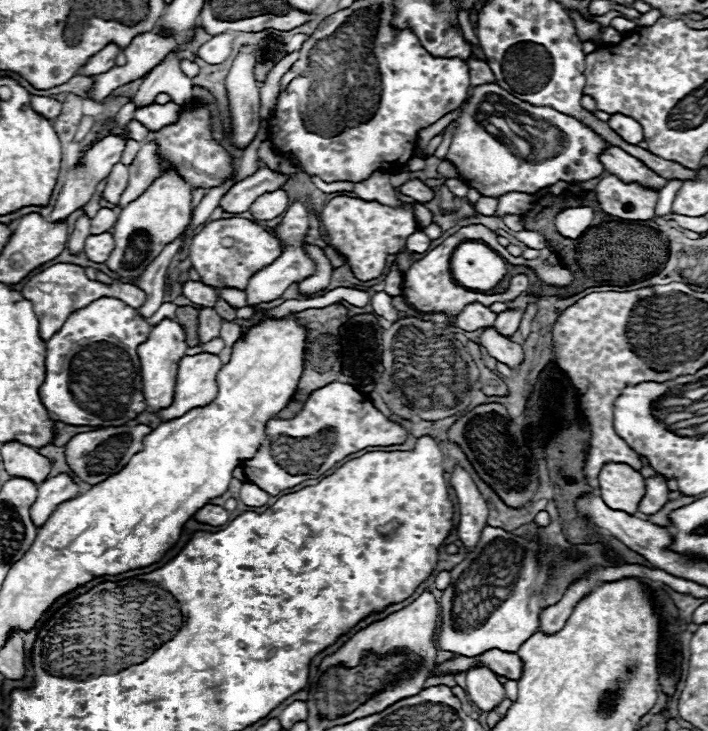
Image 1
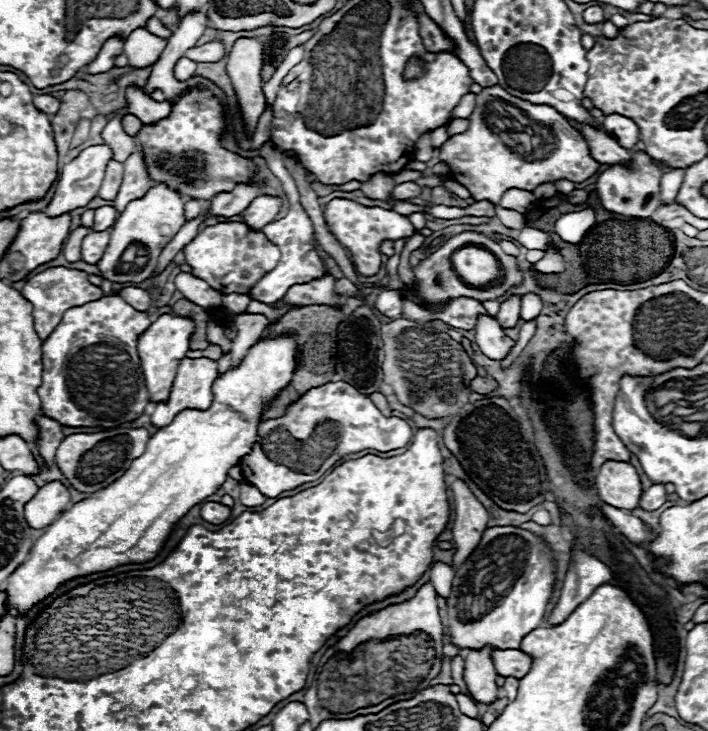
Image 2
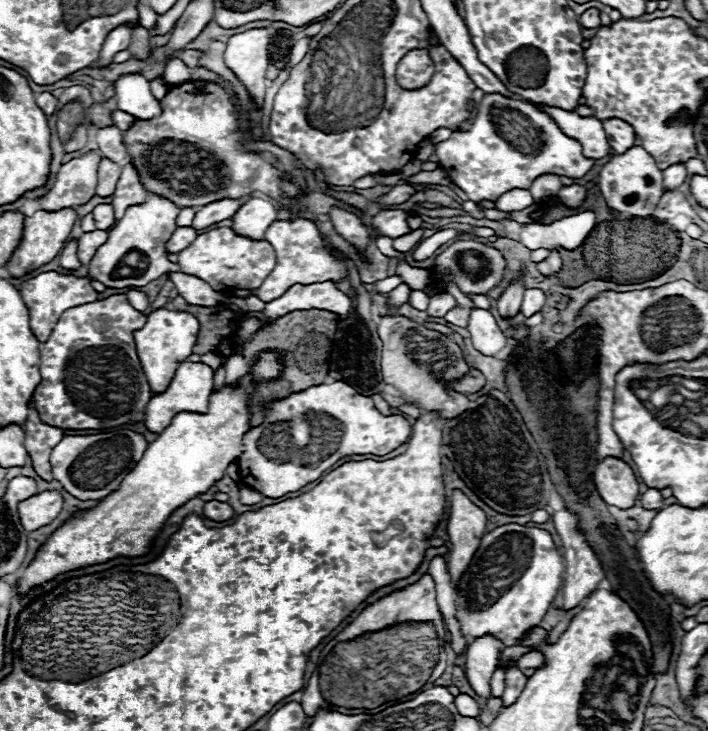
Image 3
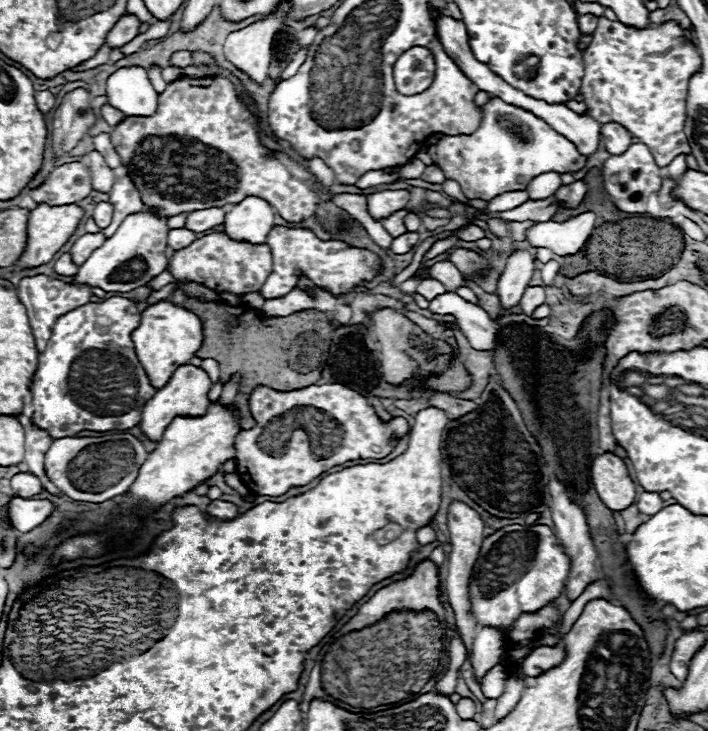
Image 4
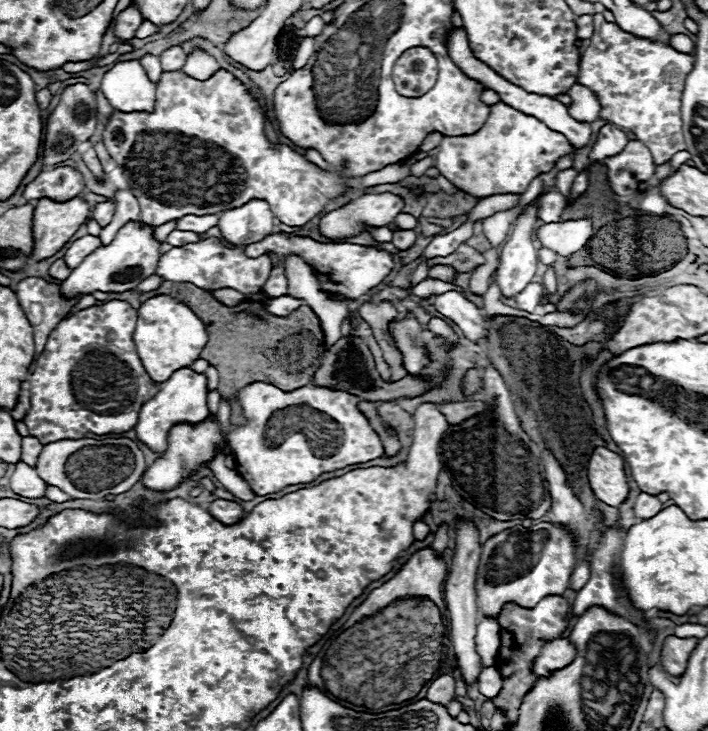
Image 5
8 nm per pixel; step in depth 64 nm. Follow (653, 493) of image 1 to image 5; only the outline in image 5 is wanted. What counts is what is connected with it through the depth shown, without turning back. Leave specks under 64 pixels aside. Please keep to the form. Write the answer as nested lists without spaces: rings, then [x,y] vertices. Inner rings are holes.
[[[642,492],[642,494],[636,498],[634,514],[636,514],[638,518],[650,518],[650,516],[656,516],[662,508],[664,508],[664,506],[662,506],[662,502],[660,502],[656,496]]]

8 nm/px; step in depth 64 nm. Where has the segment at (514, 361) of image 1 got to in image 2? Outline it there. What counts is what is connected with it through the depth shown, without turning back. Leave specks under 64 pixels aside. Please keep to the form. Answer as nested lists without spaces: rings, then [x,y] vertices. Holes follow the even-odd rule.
[[[480,316],[476,324],[476,344],[488,358],[504,360],[512,350],[514,340],[510,340],[504,330],[498,328],[498,322],[492,316]]]

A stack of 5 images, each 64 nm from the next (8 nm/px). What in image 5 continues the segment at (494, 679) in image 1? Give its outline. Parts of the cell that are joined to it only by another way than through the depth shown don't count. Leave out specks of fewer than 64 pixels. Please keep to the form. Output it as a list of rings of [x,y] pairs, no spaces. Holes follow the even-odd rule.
[[[482,618],[476,630],[476,652],[480,656],[482,668],[494,666],[500,648],[500,624],[490,618]]]

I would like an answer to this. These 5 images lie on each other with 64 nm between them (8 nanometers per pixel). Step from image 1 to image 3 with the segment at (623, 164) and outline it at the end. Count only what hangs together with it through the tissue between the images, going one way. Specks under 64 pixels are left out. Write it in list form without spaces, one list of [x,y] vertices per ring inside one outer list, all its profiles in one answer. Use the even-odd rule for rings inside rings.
[[[536,104],[538,108],[546,108],[546,112],[550,112],[550,116],[554,116],[554,122],[562,128],[562,132],[566,132],[568,136],[574,136],[586,156],[598,160],[598,158],[604,158],[604,156],[614,156],[614,148],[608,144],[608,138],[604,134],[604,128],[602,128],[602,122],[596,120],[596,118],[582,118],[578,116],[576,112],[566,112],[562,108],[550,108],[550,106],[540,106]]]

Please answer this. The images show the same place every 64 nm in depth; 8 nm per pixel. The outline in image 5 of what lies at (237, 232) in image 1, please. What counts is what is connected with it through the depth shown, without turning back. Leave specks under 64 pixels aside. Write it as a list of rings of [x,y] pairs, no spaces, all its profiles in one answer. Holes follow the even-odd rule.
[[[206,238],[200,242],[192,242],[180,248],[172,248],[170,252],[162,254],[158,262],[158,276],[170,282],[190,282],[204,290],[220,290],[232,288],[242,294],[258,294],[268,280],[272,270],[272,260],[268,254],[258,258],[250,258],[244,252],[244,246],[232,246],[220,238]]]

